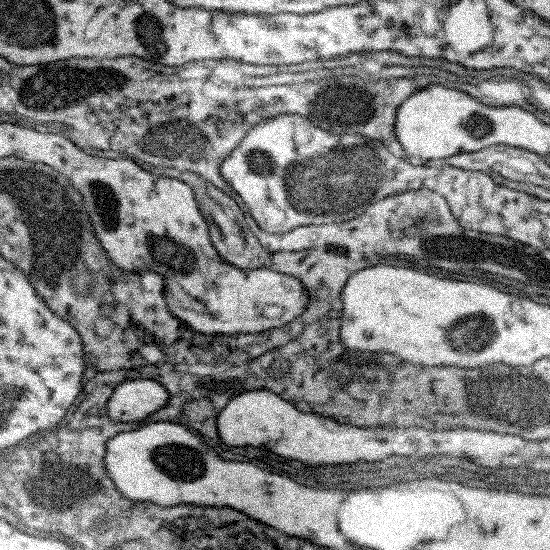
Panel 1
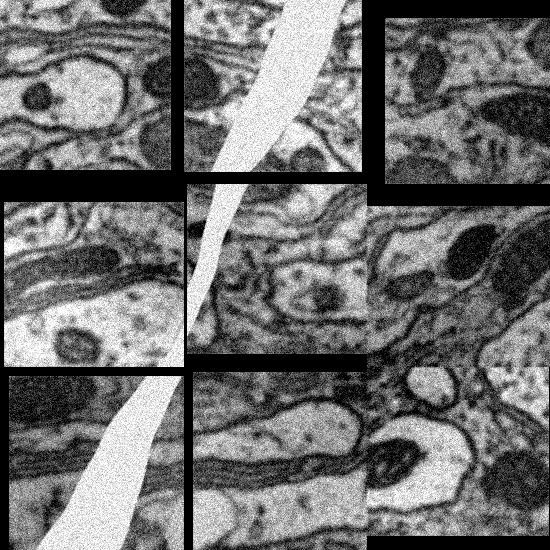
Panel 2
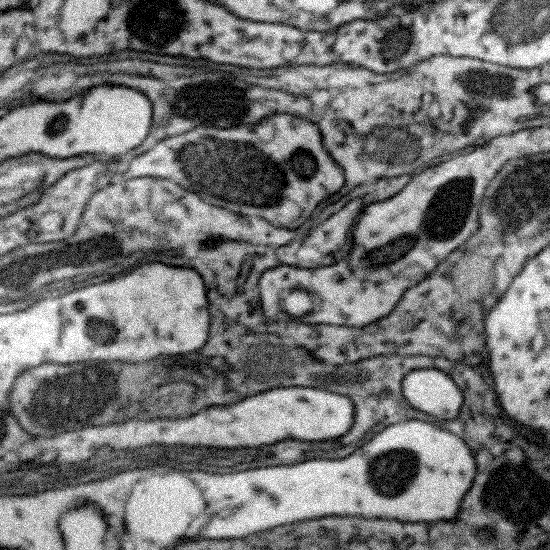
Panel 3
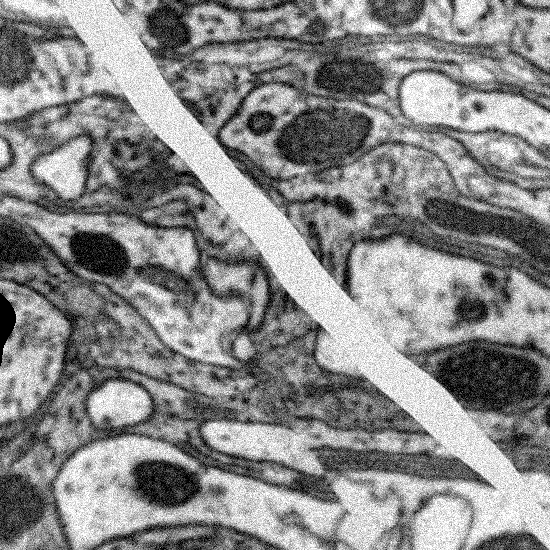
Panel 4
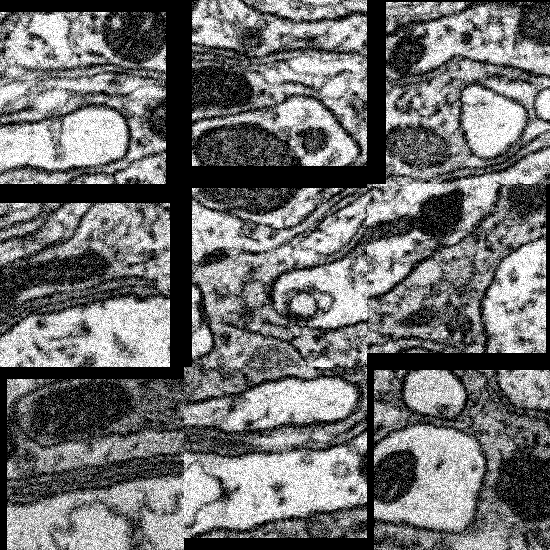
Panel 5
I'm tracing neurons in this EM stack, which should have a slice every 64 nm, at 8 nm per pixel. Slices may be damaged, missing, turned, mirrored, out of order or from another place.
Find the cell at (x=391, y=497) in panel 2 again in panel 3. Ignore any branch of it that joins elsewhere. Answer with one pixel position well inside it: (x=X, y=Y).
(x=415, y=471)

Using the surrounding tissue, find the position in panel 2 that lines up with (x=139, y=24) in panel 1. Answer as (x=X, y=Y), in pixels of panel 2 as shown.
(x=441, y=56)

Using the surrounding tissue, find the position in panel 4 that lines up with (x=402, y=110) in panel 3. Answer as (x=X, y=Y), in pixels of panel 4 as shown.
(x=150, y=145)

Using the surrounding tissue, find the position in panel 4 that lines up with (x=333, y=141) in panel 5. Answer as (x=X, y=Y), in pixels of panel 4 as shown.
(x=237, y=124)

